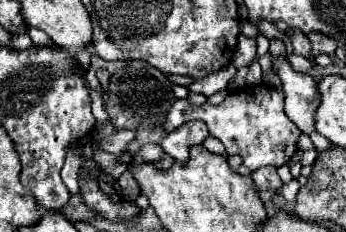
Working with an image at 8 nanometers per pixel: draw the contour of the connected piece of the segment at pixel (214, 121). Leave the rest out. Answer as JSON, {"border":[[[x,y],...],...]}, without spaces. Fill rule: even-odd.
{"border":[[[267,84],[245,86],[229,92],[219,106],[211,106],[207,102],[195,106],[189,104],[189,100],[177,100],[167,114],[167,122],[163,124],[165,132],[175,130],[179,124],[189,120],[203,120],[209,128],[209,134],[223,142],[227,154],[239,154],[249,170],[287,164],[297,152],[297,138],[301,134],[301,130],[283,112],[283,94]]]}

